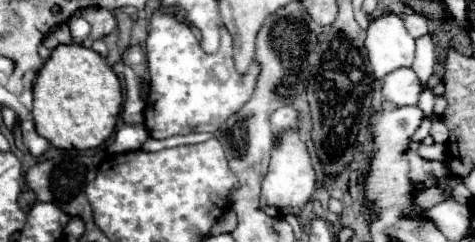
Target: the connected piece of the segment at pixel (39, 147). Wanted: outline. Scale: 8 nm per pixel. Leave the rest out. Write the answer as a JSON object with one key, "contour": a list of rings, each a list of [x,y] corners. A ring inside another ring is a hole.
{"contour":[[[31,119],[21,121],[21,131],[23,131],[23,143],[25,143],[25,147],[29,149],[31,155],[41,157],[41,155],[49,149],[49,141],[43,139],[43,137],[35,131],[35,125],[33,125]]]}

